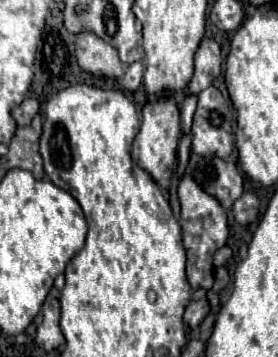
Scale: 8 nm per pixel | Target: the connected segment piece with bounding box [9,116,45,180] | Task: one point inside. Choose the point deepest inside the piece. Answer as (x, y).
(25, 146)

